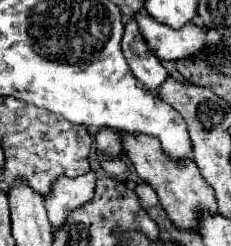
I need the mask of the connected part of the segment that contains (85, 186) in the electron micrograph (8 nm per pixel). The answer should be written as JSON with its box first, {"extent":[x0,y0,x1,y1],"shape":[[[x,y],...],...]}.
{"extent":[45,172,95,228],"shape":[[[95,172],[83,174],[79,178],[55,178],[51,184],[51,194],[45,198],[45,208],[49,214],[49,222],[55,228],[59,228],[67,214],[73,208],[79,208],[83,202],[91,200],[95,188]]]}

